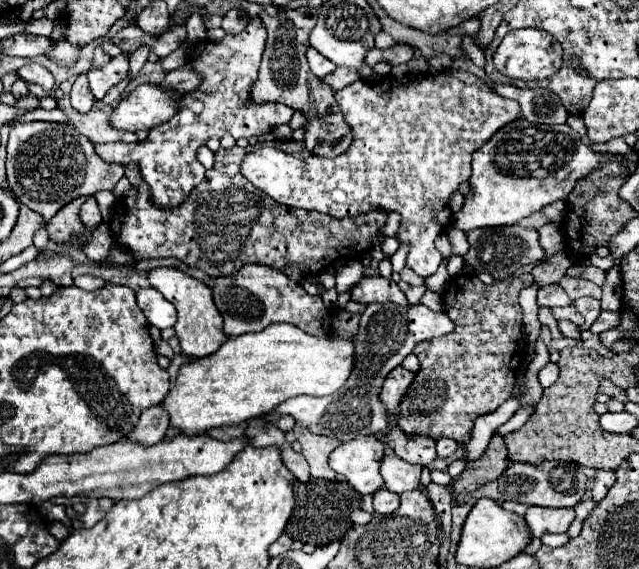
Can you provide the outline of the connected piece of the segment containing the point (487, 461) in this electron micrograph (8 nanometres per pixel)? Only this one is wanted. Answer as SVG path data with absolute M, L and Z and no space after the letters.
M495 435L481 459L467 463L465 471L453 479L453 495L459 505L467 503L469 495L483 487L489 481L495 481L501 477L501 473L507 469L507 447L503 443L503 437Z

